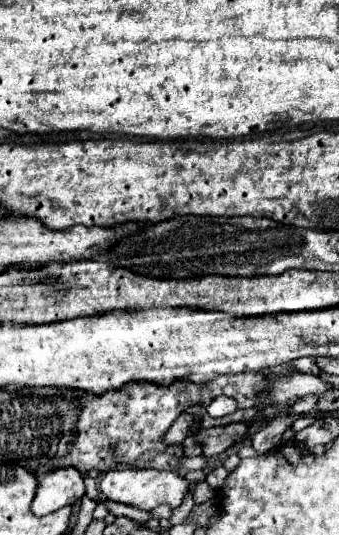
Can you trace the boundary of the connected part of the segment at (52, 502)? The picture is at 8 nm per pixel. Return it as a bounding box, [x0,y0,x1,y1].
[31,468,85,516]

